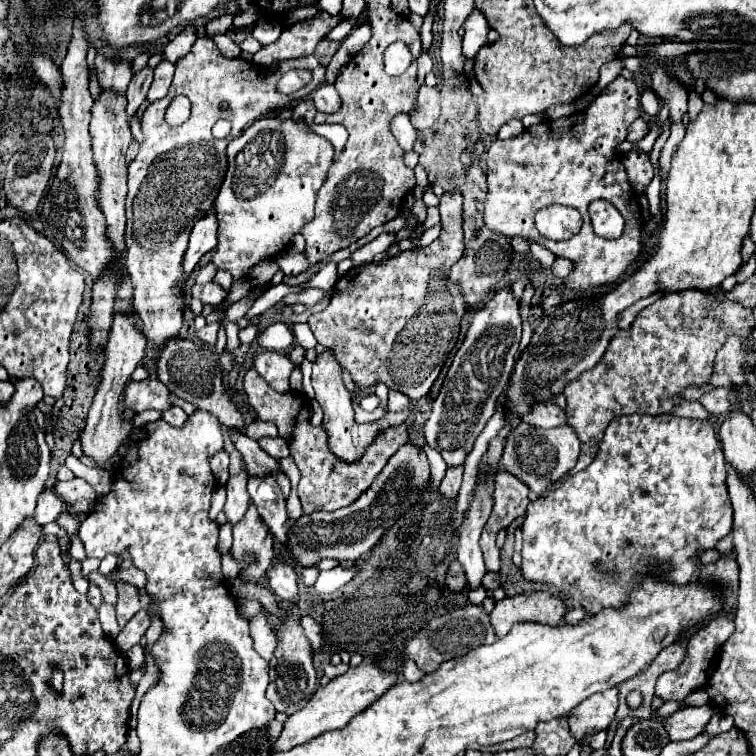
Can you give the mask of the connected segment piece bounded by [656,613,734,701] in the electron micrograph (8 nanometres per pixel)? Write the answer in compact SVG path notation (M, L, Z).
M720 613L718 617L714 617L710 623L706 623L704 627L700 627L688 641L686 649L688 649L688 657L684 659L684 663L680 667L676 667L674 671L668 671L664 675L658 677L656 683L656 695L662 697L664 701L682 701L686 695L690 695L694 689L704 687L710 681L710 673L714 673L716 669L716 661L720 655L720 645L724 645L724 641L734 633L734 619L728 613Z

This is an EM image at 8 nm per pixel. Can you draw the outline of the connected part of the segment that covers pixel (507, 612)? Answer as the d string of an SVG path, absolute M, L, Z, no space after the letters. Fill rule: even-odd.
M520 593L514 597L504 597L496 603L494 611L490 613L492 625L497 637L504 637L516 621L536 621L558 625L564 621L566 605L562 599L546 593Z

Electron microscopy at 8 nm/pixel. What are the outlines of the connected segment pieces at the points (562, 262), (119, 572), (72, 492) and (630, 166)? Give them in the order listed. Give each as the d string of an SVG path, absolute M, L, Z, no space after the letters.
M558 257L558 259L552 263L552 273L554 273L556 277L560 277L560 279L566 277L570 271L572 271L572 263L570 263L568 259L560 259L560 257Z
M116 567L114 573L116 573L116 579L120 579L122 583L130 583L130 585L142 587L142 589L144 589L144 585L146 585L146 575L144 575L144 571L140 571L140 569L136 569L136 567L128 567L128 569Z
M78 477L72 481L58 481L56 491L66 503L70 503L80 513L90 513L98 497L96 491L84 479L78 479Z
M632 149L630 153L622 155L622 159L624 159L624 169L628 173L628 183L632 185L636 195L642 195L644 189L654 179L654 167L650 163L650 155L644 151Z

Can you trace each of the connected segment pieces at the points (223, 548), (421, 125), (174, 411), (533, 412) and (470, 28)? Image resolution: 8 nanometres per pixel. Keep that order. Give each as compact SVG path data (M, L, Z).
M226 523L220 526L219 529L219 542L218 542L218 550L223 555L224 553L228 553L230 551L233 543L233 535L232 535L232 525L230 523Z
M422 85L420 93L418 93L418 109L410 115L412 125L418 131L428 129L428 127L434 125L438 115L440 115L440 95L438 95L438 89Z
M172 407L172 409L164 411L164 421L170 423L172 427L184 427L186 419L188 419L188 415L180 407Z
M540 401L540 403L534 403L528 413L522 415L522 421L542 429L552 429L552 427L564 425L566 417L564 417L564 411L554 401Z
M472 11L468 21L464 23L464 39L462 39L462 51L466 57L474 57L478 53L478 49L482 45L488 43L488 23L486 23L486 17L480 13L480 11Z

